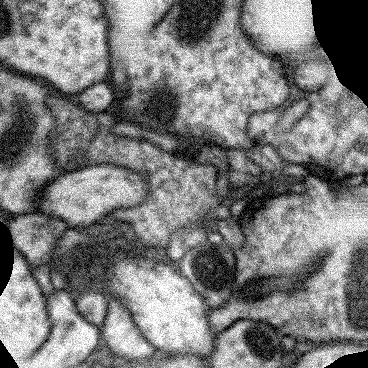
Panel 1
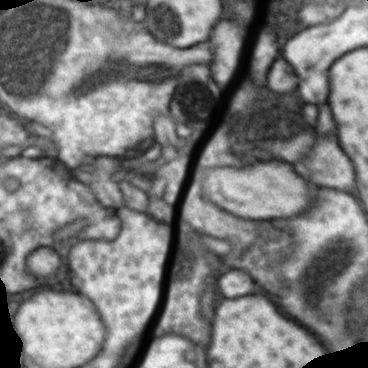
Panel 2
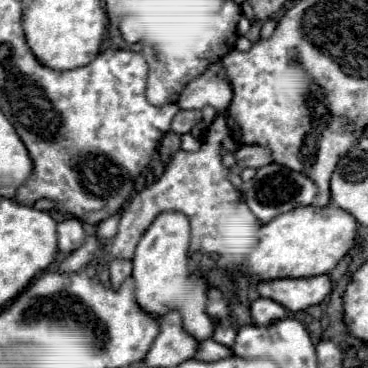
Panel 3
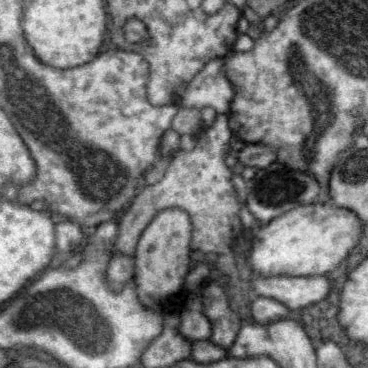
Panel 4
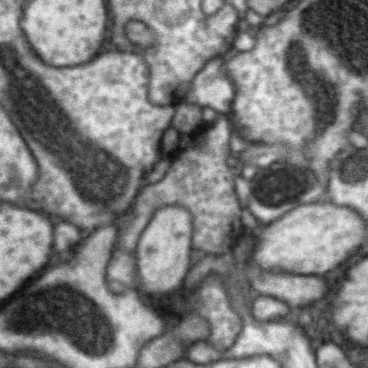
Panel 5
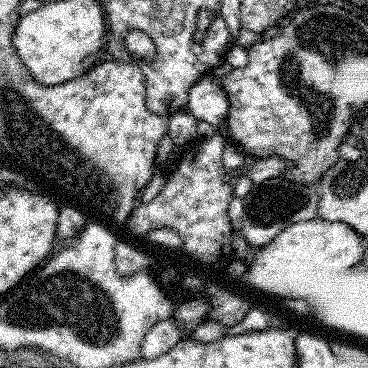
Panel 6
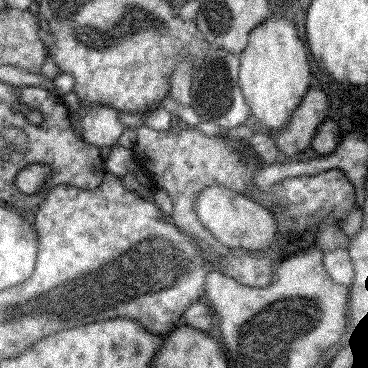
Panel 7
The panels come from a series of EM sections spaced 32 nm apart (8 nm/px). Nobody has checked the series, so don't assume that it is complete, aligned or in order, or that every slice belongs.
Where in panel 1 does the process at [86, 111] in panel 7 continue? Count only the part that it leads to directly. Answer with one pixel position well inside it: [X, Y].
[264, 155]

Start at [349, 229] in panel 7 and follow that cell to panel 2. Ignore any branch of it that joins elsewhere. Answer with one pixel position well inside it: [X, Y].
[325, 124]

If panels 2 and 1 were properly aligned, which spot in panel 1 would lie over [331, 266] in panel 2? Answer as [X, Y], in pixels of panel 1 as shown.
[12, 139]

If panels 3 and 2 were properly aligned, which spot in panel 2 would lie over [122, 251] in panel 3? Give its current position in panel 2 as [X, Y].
[246, 231]

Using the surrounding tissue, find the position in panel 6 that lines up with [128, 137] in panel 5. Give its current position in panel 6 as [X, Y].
[123, 150]

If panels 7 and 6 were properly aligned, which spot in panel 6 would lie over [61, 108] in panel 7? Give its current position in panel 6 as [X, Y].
[214, 60]

